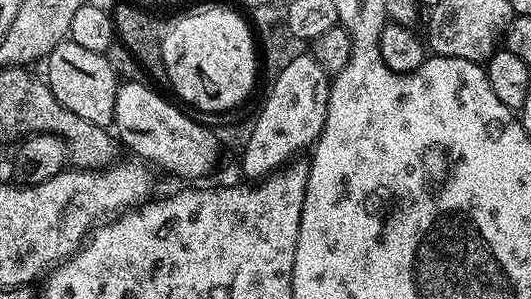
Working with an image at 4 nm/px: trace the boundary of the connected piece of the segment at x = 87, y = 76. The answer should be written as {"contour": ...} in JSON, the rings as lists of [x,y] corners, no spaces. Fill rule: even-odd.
{"contour":[[[70,39],[60,41],[45,58],[45,80],[53,95],[57,95],[57,99],[69,107],[73,115],[81,115],[81,119],[89,119],[89,123],[104,127],[113,122],[115,96],[121,84],[120,78],[115,78],[115,69],[107,59],[97,51],[85,51],[85,47],[77,47],[77,43]]]}

